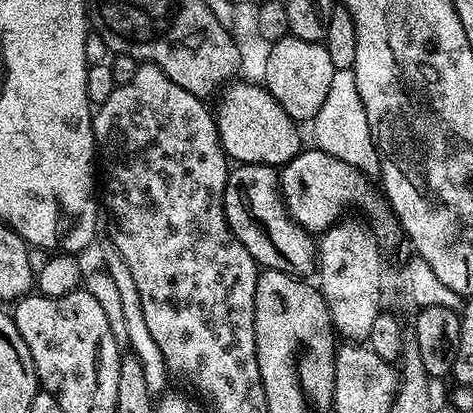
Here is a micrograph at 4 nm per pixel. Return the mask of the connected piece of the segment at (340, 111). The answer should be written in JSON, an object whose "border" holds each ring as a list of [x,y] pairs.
{"border":[[[336,71],[330,80],[330,93],[326,102],[318,109],[316,118],[311,120],[310,128],[316,134],[315,146],[338,161],[346,161],[364,175],[376,177],[380,174],[380,154],[370,133],[370,121],[366,119],[366,109],[362,97],[358,95],[356,75],[353,71]]]}

